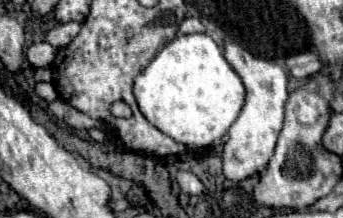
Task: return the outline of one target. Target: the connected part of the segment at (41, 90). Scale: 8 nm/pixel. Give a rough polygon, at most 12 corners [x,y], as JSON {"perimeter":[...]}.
{"perimeter":[[37,82],[35,94],[45,100],[57,100],[57,90],[49,82]]}

